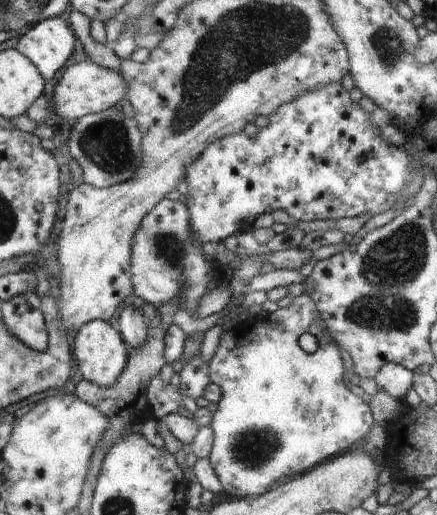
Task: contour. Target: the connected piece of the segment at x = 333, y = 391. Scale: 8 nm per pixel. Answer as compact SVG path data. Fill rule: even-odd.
M308 293L298 294L288 307L271 314L262 311L236 328L225 330L209 363L211 381L218 384L221 391L218 408L209 425L214 432L209 460L222 489L230 497L264 495L282 481L300 476L326 459L350 449L360 437L366 438L372 425L371 407L364 399L350 393L342 383L344 361L338 343L332 343L326 335L315 301ZM304 333L317 337L316 352L307 353L300 347L298 339Z

